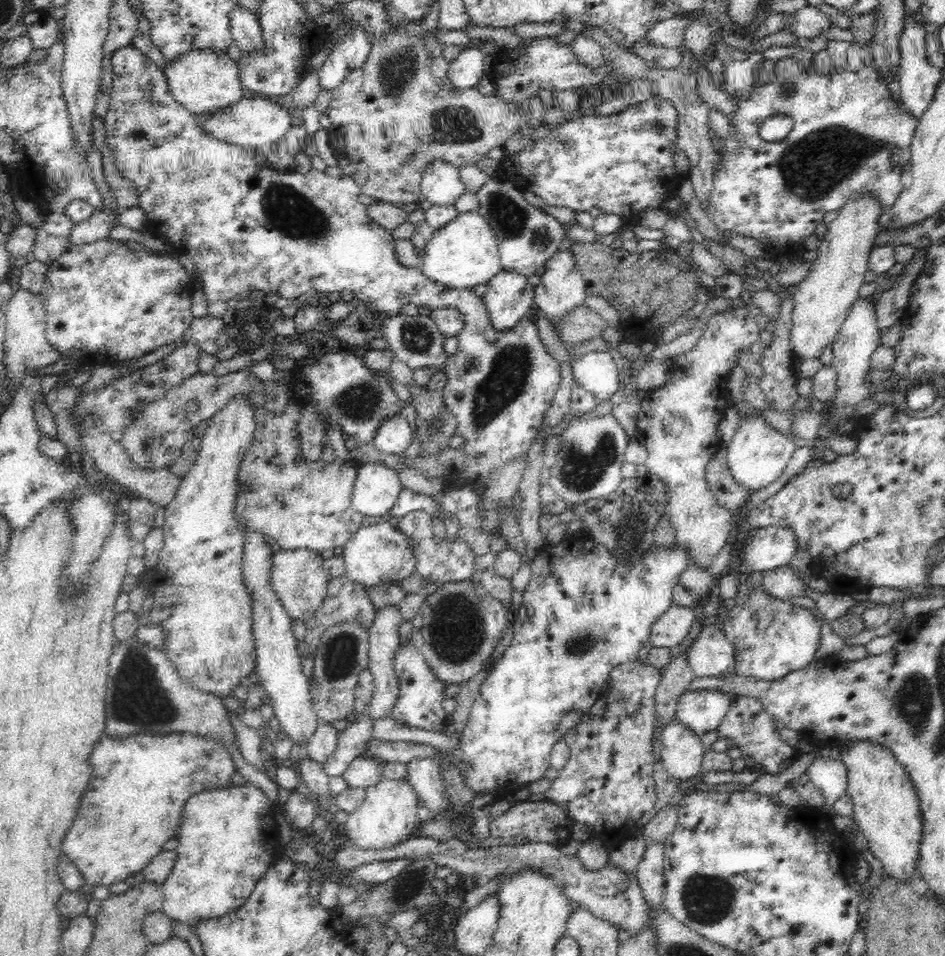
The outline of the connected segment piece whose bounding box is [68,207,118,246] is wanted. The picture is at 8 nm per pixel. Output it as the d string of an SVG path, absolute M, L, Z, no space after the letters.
M102 207L96 209L88 220L75 224L68 235L72 245L85 245L108 238L110 229L118 223L118 213L114 214L112 209Z

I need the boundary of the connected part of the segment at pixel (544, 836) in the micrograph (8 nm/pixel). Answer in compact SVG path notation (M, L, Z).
M518 801L502 814L490 820L490 835L499 836L504 845L525 845L529 842L552 843L560 848L571 840L572 826L575 822L569 818L566 809L550 801Z

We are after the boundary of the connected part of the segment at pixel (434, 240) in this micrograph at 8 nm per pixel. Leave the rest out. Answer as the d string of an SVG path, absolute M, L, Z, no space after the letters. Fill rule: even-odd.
M476 211L458 213L446 226L435 230L424 251L418 269L432 281L453 289L473 289L478 284L487 284L503 270L496 232Z

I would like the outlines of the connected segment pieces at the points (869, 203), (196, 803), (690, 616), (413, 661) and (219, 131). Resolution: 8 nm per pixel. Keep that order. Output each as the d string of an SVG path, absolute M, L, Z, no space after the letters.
M864 194L845 203L837 217L827 224L827 232L816 250L816 259L804 280L793 287L791 343L792 352L800 361L819 358L826 346L836 338L851 306L857 301L864 274L868 272L874 237L880 232L878 218L886 212L881 202Z
M237 779L228 786L216 786L192 794L184 804L180 826L176 830L176 862L168 879L162 884L162 911L171 920L194 928L212 918L232 915L246 902L268 869L278 860L281 852L280 830L274 822L273 805L266 794L250 781Z
M672 606L654 622L649 642L652 647L668 649L682 644L693 622L699 622L699 607Z
M404 644L394 655L394 671L397 681L400 682L396 706L393 706L390 716L399 723L411 726L412 728L422 728L430 732L442 730L445 720L449 717L442 707L442 700L445 695L445 684L431 672L425 658L420 651L411 644Z
M264 97L242 98L234 106L228 106L210 114L200 114L199 123L213 137L229 144L247 147L254 151L272 152L275 144L284 140L288 130L292 127L292 110L284 109L282 106Z

